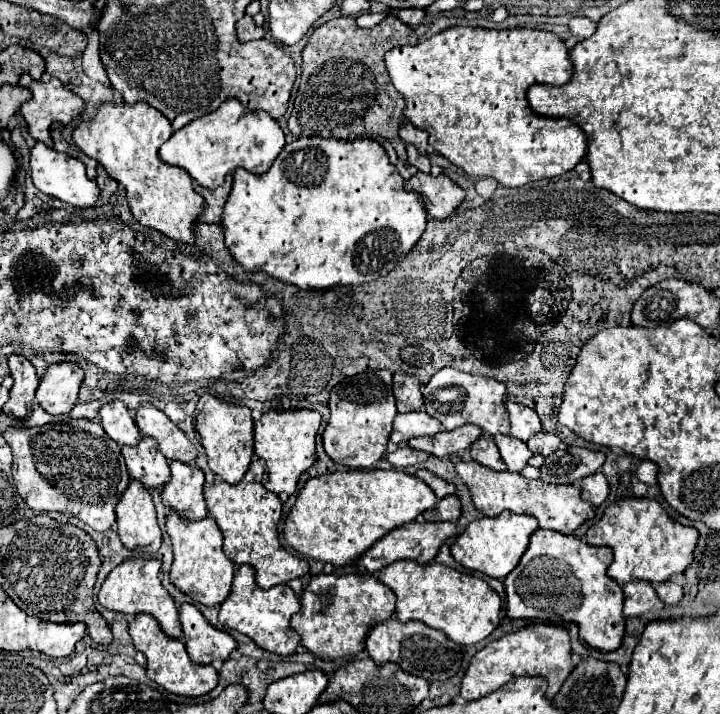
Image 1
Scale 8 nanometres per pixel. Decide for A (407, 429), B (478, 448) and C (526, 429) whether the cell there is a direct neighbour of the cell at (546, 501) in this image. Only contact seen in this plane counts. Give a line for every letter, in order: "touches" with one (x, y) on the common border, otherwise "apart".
A: apart
B: touches (488, 466)
C: apart

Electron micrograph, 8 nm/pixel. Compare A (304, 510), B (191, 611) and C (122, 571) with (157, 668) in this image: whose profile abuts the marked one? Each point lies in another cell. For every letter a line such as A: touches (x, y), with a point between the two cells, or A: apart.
A: apart
B: touches (189, 655)
C: touches (158, 623)

